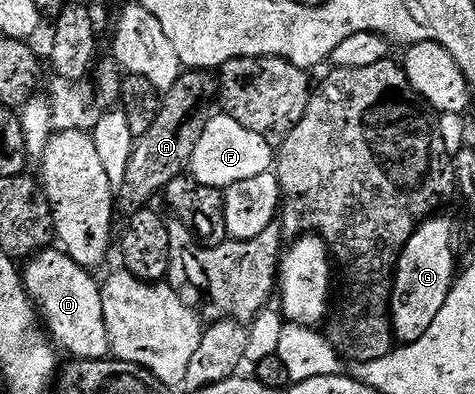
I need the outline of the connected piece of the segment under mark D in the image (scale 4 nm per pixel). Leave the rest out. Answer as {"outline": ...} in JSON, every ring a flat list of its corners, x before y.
{"outline":[[52,246,45,248,42,252,37,252,35,256,27,261,26,267,22,272,24,289,28,291,28,295,33,305,38,309,43,323,44,320,48,323,49,329,47,328,47,331,50,333,51,339,55,341,61,349,64,347,65,350,69,352,69,357,77,360,105,359,105,357,109,355,110,349,108,347,106,322,102,314,101,281,99,279,96,281,95,278,92,277,95,275,93,275,89,269,77,268,76,263,74,263,63,250,57,250]]}

